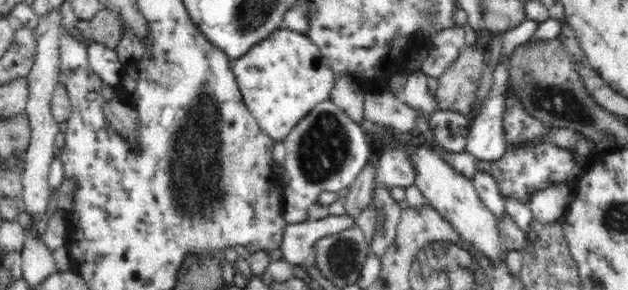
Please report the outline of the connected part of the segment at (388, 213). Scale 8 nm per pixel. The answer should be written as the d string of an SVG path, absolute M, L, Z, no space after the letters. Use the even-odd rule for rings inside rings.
M376 188L374 191L374 199L372 199L372 207L376 209L377 222L376 231L372 241L369 241L370 253L381 257L386 250L393 246L396 237L397 225L400 214L403 209L400 208L398 201L394 201L390 196L388 188Z

